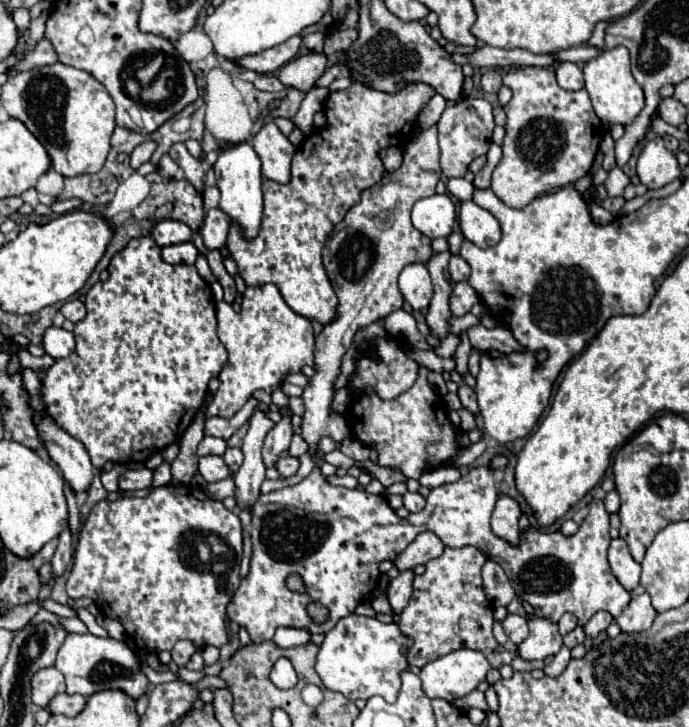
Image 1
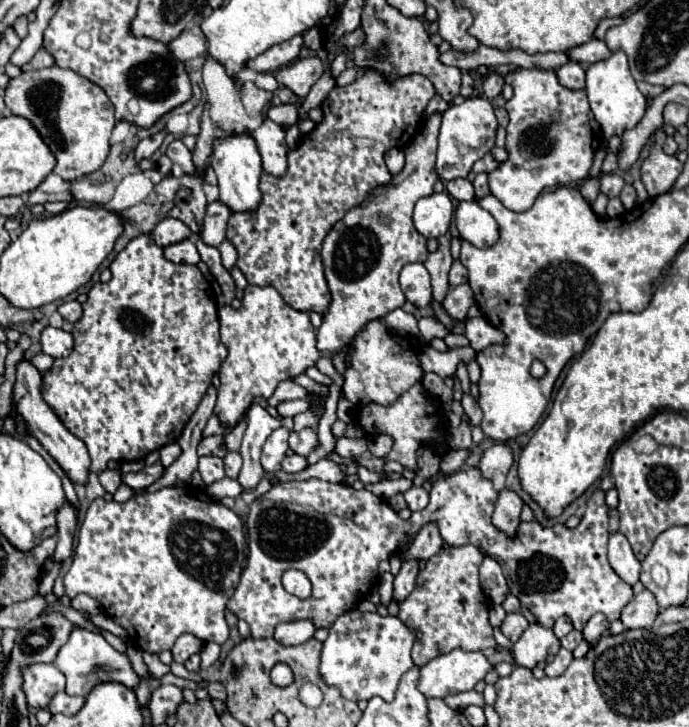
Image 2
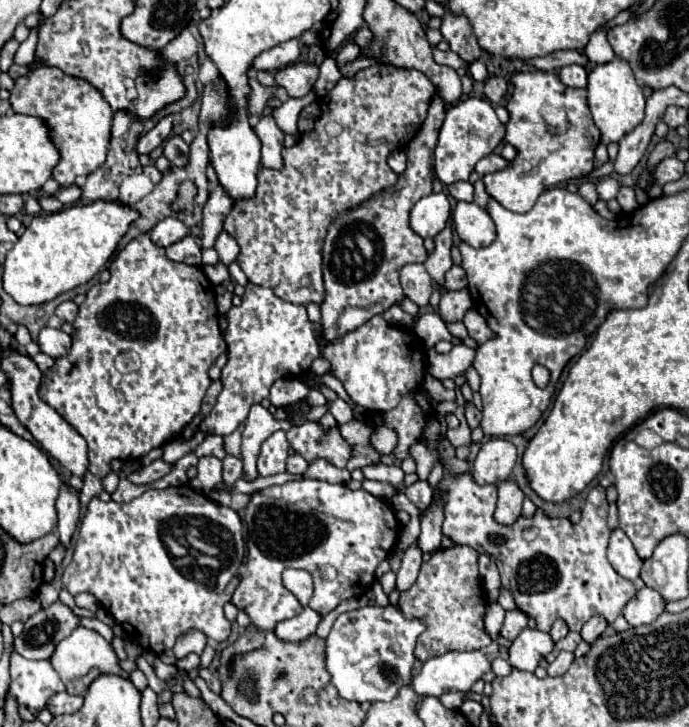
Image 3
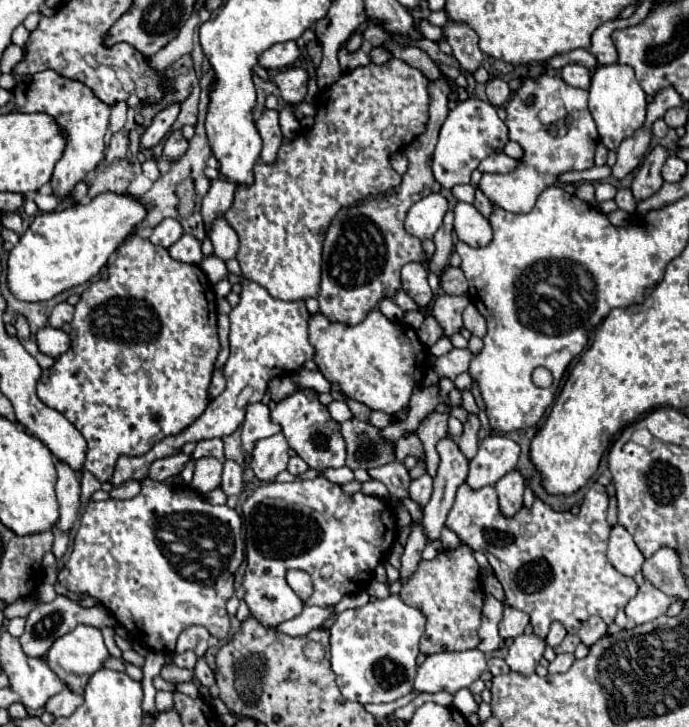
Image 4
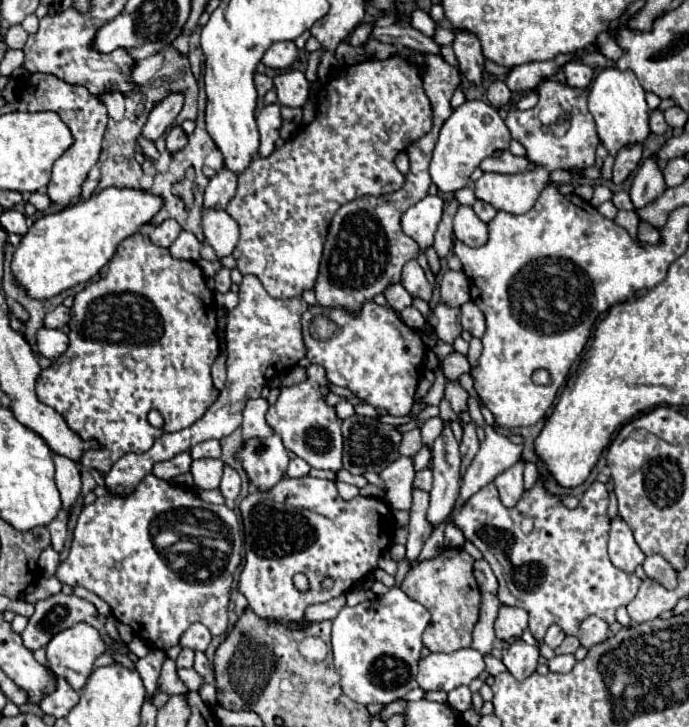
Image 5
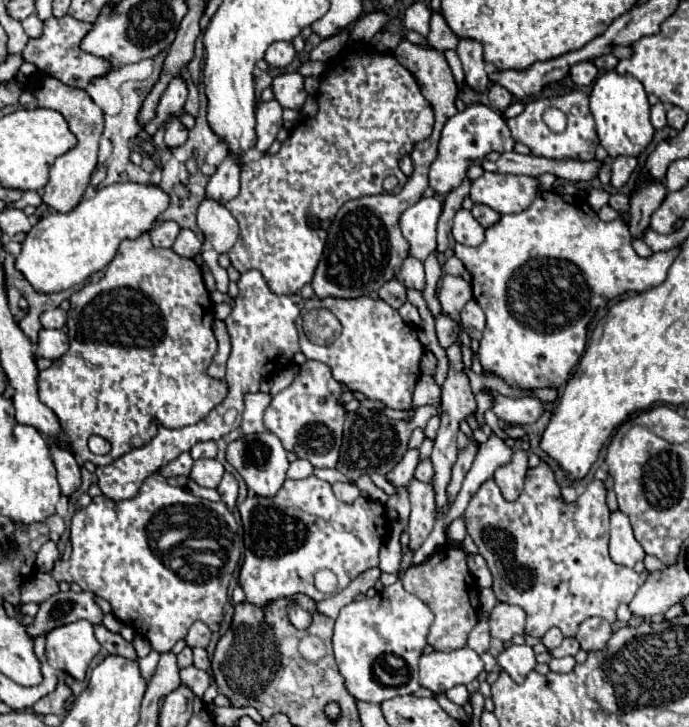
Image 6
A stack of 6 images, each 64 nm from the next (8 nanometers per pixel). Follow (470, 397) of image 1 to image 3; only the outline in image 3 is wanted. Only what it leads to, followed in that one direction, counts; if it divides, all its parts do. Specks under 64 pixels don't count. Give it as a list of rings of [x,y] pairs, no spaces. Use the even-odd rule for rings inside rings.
[[[466,402],[466,404],[464,404],[464,410],[466,410],[468,426],[470,426],[470,428],[478,428],[478,426],[480,426],[480,420],[482,420],[482,412],[480,412],[472,402]]]

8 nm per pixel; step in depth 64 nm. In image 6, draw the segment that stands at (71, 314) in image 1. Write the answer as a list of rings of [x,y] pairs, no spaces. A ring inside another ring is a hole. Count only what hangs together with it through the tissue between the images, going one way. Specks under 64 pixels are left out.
[[[54,308],[44,312],[44,316],[40,316],[40,322],[44,328],[62,328],[66,324],[66,310],[62,308]]]

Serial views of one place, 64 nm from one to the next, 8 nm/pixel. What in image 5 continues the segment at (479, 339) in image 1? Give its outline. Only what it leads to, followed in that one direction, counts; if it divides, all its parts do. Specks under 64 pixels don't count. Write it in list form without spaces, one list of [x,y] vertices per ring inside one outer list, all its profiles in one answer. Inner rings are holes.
[[[466,302],[462,306],[462,328],[468,330],[476,338],[484,336],[484,330],[486,330],[486,326],[484,326],[484,314],[472,302]]]

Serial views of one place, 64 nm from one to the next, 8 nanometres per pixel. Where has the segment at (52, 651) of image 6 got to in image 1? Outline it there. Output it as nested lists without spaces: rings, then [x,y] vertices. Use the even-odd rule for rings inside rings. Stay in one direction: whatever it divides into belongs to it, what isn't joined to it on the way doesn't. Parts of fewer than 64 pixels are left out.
[[[68,634],[64,644],[56,656],[56,668],[66,678],[66,692],[68,694],[82,694],[92,696],[94,692],[102,690],[122,690],[130,698],[138,700],[150,688],[146,674],[140,670],[136,654],[126,646],[122,640],[114,638],[98,638],[94,634]],[[98,668],[118,668],[118,670],[98,670]]]

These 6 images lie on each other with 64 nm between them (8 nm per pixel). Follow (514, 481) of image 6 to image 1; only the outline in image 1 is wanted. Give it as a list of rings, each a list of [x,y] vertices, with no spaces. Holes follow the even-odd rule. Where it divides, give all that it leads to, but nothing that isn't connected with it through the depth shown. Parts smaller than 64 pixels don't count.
[[[500,496],[492,512],[492,532],[512,546],[520,544],[520,506],[510,496]]]

